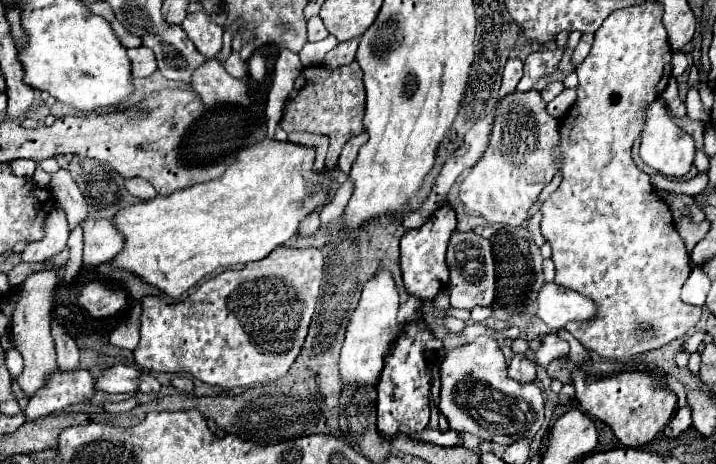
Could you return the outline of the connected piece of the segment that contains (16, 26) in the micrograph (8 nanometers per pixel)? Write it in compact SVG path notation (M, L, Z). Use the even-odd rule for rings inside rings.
M6 9L6 11L8 11L8 21L12 25L12 35L20 43L20 35L22 35L22 31L20 31L20 13L18 13L18 9Z

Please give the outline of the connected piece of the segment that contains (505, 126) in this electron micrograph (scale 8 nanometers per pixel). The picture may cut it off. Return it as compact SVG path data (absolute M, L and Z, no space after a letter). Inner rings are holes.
M540 91L510 93L500 101L486 153L460 185L462 203L480 213L488 223L522 225L528 219L530 207L538 201L538 195L560 167L560 159L552 155L558 143L558 123L546 111Z

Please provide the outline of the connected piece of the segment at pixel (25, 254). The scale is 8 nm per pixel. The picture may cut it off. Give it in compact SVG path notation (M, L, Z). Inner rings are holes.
M56 205L46 219L46 237L38 243L26 245L26 249L22 251L22 261L48 263L66 247L66 239L68 239L68 221L60 205Z

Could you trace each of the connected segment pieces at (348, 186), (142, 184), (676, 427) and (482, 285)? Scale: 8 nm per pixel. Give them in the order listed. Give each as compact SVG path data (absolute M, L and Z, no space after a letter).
M348 177L348 179L338 187L334 199L320 211L320 221L322 221L322 223L332 223L334 219L338 219L338 217L344 213L352 191L354 191L354 183L352 183L352 179Z
M140 177L128 179L128 181L126 181L126 189L128 189L130 195L134 195L134 197L138 197L138 199L144 199L144 201L154 199L154 197L158 195L156 189L154 189L148 181L144 181L144 179L140 179Z
M680 407L676 409L676 413L672 415L670 423L664 427L664 435L670 439L680 437L684 431L692 429L692 419L690 419L690 407Z
M456 231L448 245L446 263L450 269L448 287L450 287L450 305L452 307L472 311L476 305L490 307L494 303L496 271L494 271L494 255L492 255L488 239L484 239L482 235L478 235L474 231L468 231L468 233Z

